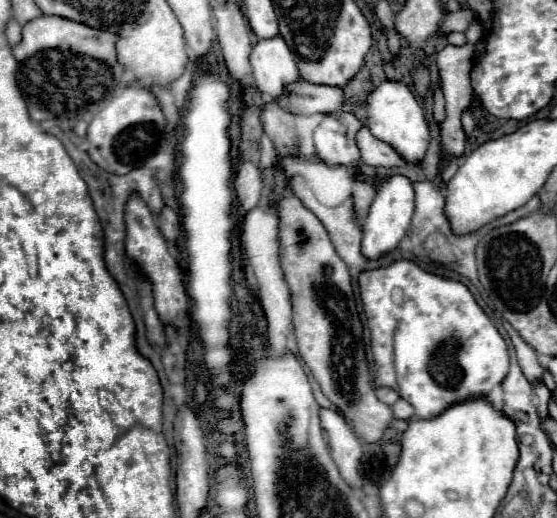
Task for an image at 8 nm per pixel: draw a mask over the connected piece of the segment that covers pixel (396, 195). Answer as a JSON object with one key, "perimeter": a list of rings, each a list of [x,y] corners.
{"perimeter":[[[406,175],[386,177],[386,181],[376,191],[366,221],[362,223],[362,231],[364,231],[362,253],[370,259],[376,259],[382,253],[390,253],[392,249],[396,249],[400,239],[406,235],[410,227],[412,213],[414,213],[414,183]]]}

